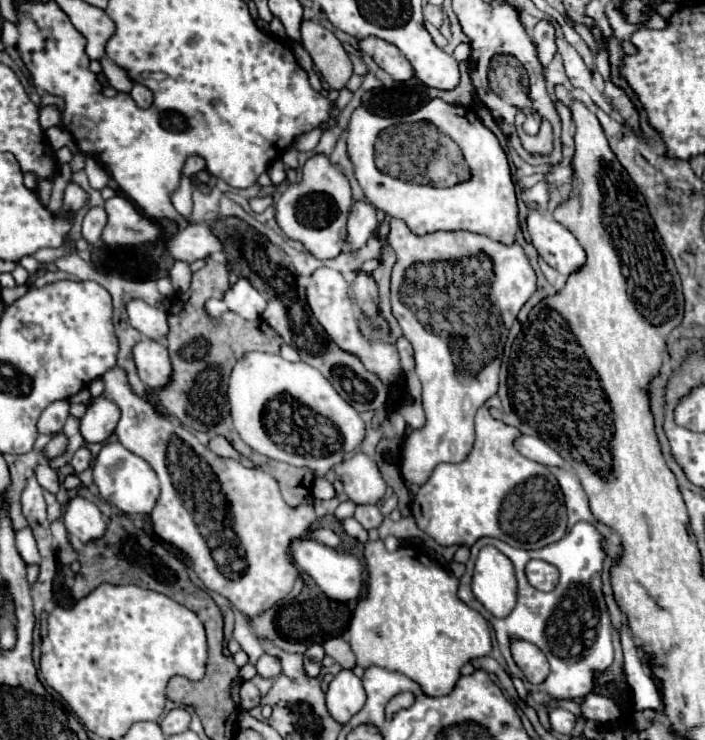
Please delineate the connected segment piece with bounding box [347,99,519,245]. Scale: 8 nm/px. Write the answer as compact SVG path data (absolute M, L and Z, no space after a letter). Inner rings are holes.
M433 99L418 111L403 116L381 117L369 113L365 107L357 107L351 115L347 127L347 151L355 165L355 177L361 185L365 197L379 209L391 217L403 219L407 227L415 235L427 235L435 231L457 231L465 229L471 233L487 235L493 241L513 245L515 233L519 229L517 223L517 199L515 199L515 185L511 181L511 169L505 151L501 149L497 137L479 121L471 107L451 105L441 99ZM465 113L465 115L457 115ZM429 121L445 135L449 135L463 151L463 157L471 169L471 179L459 183L455 187L439 189L431 185L413 185L389 175L383 175L373 165L373 145L377 135L398 122Z

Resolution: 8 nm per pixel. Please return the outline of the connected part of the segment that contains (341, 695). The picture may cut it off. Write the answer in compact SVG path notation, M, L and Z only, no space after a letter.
M341 671L329 683L327 709L337 723L347 723L365 705L365 689L353 671Z

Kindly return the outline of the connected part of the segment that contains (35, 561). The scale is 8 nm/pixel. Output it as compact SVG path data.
M29 527L17 531L17 535L15 535L15 545L17 545L17 551L19 551L21 559L23 559L27 565L39 565L41 557L39 557L37 543L35 543L35 537L33 537L33 533L31 533Z

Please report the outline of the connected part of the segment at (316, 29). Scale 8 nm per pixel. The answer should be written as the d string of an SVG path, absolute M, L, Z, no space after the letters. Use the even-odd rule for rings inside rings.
M315 21L301 23L301 43L311 55L317 71L331 89L341 91L353 75L353 65L341 41Z

